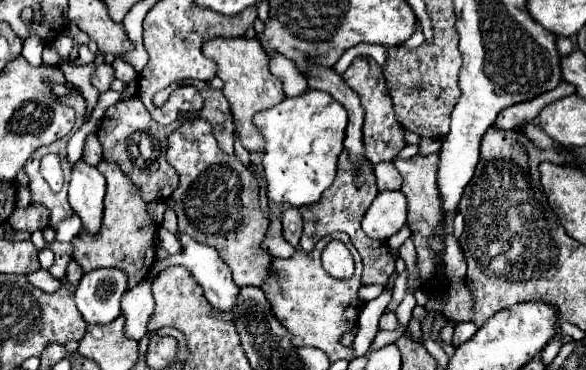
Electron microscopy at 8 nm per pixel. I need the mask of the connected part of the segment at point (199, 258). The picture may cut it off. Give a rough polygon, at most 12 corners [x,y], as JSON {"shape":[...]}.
{"shape":[[181,234],[181,254],[155,261],[167,266],[185,266],[215,310],[237,302],[229,266],[215,248]]}

